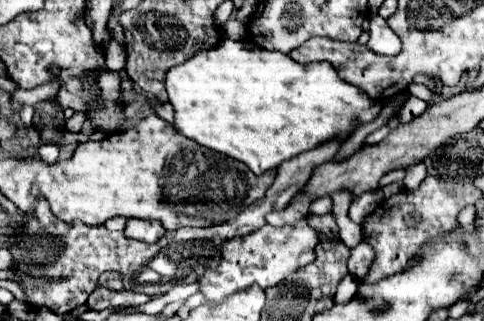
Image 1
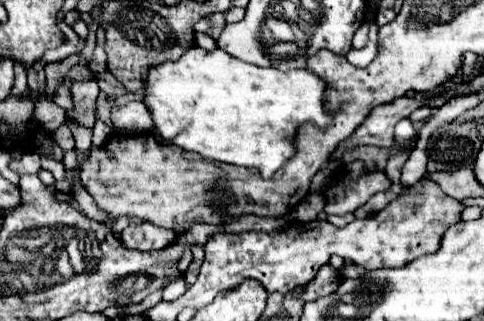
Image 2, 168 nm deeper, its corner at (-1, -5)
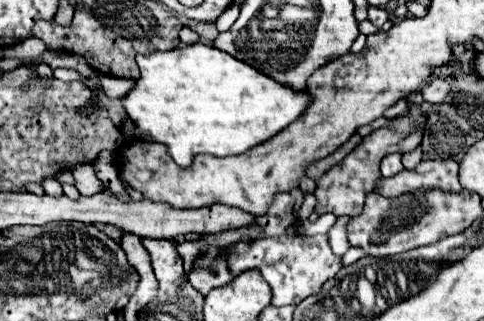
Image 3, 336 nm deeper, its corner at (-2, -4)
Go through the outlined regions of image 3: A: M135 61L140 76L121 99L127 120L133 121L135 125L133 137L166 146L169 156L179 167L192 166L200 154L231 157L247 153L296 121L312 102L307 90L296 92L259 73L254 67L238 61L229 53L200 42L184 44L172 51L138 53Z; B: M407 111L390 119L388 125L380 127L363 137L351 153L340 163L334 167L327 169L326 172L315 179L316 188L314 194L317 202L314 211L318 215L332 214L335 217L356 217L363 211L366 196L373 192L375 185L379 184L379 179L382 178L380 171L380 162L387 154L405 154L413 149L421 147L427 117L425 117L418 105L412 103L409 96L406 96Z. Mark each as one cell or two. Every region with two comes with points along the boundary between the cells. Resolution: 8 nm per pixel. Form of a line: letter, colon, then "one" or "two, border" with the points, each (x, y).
A: one
B: one

